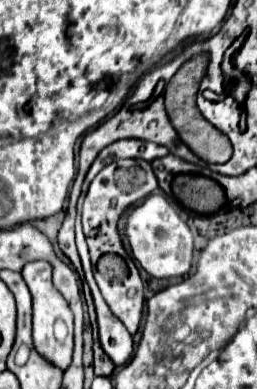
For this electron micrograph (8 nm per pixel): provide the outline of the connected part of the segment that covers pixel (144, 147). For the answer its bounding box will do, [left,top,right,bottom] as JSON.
[77,139,169,214]

